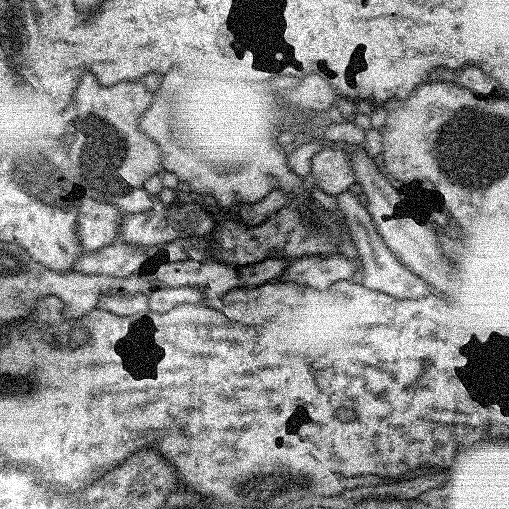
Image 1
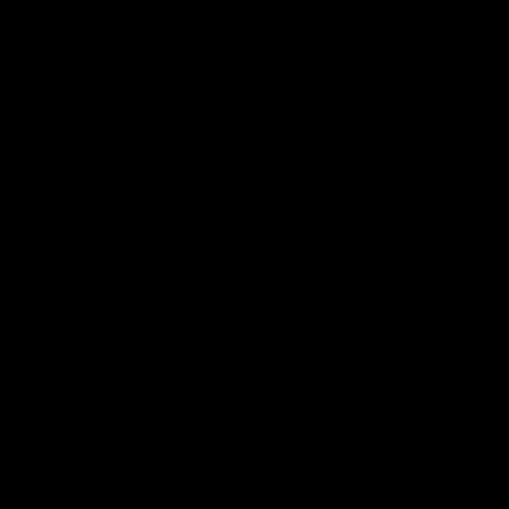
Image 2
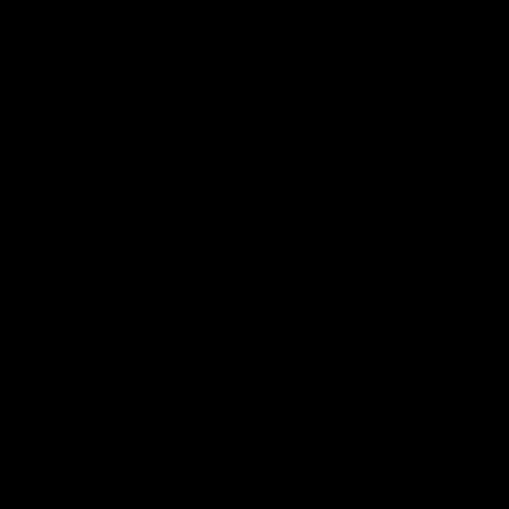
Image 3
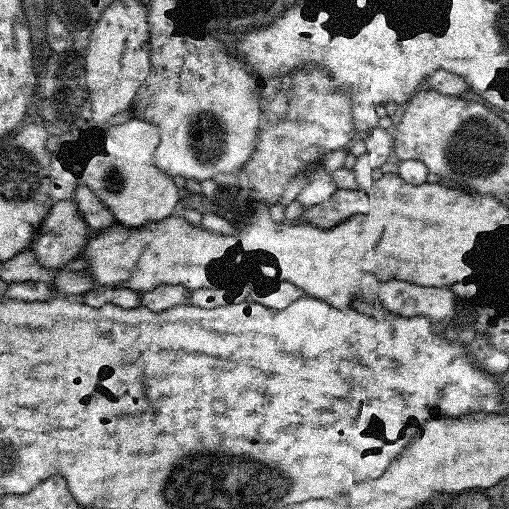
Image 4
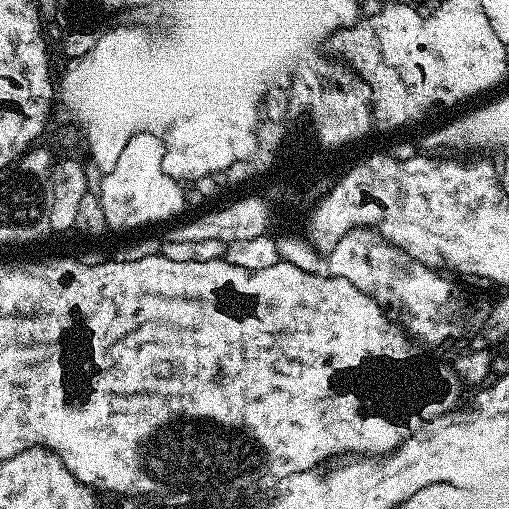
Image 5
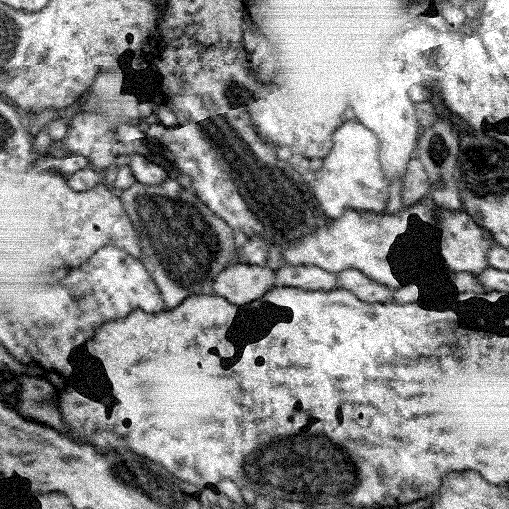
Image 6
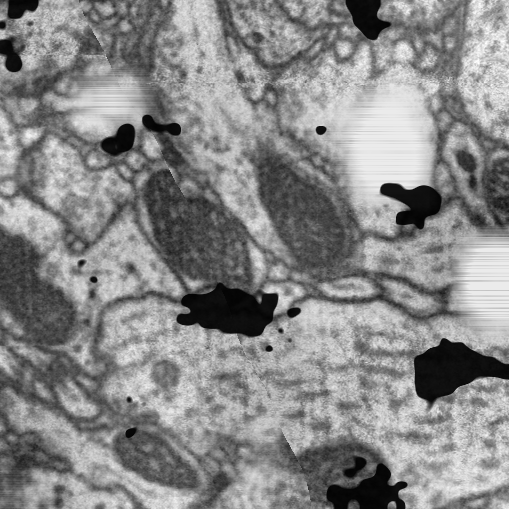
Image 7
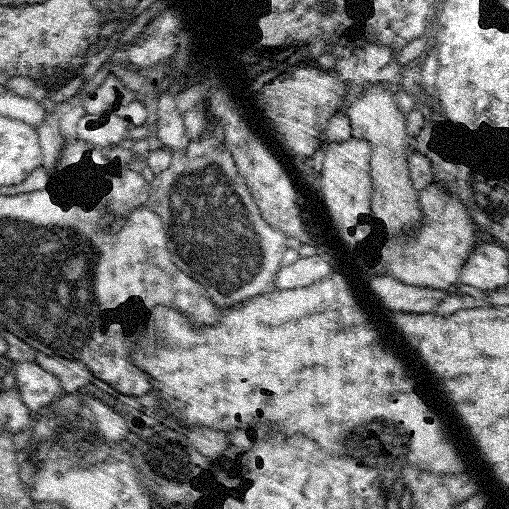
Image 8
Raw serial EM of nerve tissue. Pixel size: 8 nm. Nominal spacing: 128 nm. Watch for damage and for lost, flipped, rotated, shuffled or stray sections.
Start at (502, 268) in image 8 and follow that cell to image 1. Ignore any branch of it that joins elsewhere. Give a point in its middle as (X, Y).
(98, 225)

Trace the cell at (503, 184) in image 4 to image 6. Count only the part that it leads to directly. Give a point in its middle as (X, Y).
(89, 136)

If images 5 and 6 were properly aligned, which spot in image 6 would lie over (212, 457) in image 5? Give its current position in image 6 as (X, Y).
(274, 470)

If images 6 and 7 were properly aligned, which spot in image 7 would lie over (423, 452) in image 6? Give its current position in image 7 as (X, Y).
(447, 462)

